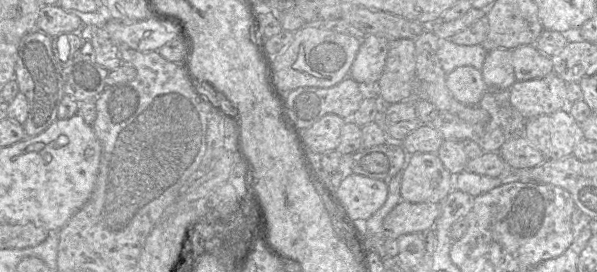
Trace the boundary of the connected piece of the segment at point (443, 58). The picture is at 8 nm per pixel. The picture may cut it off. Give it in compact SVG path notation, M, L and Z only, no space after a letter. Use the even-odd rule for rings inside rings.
M439 38L438 59L446 75L461 66L481 70L486 55L481 45L458 45L450 39Z

